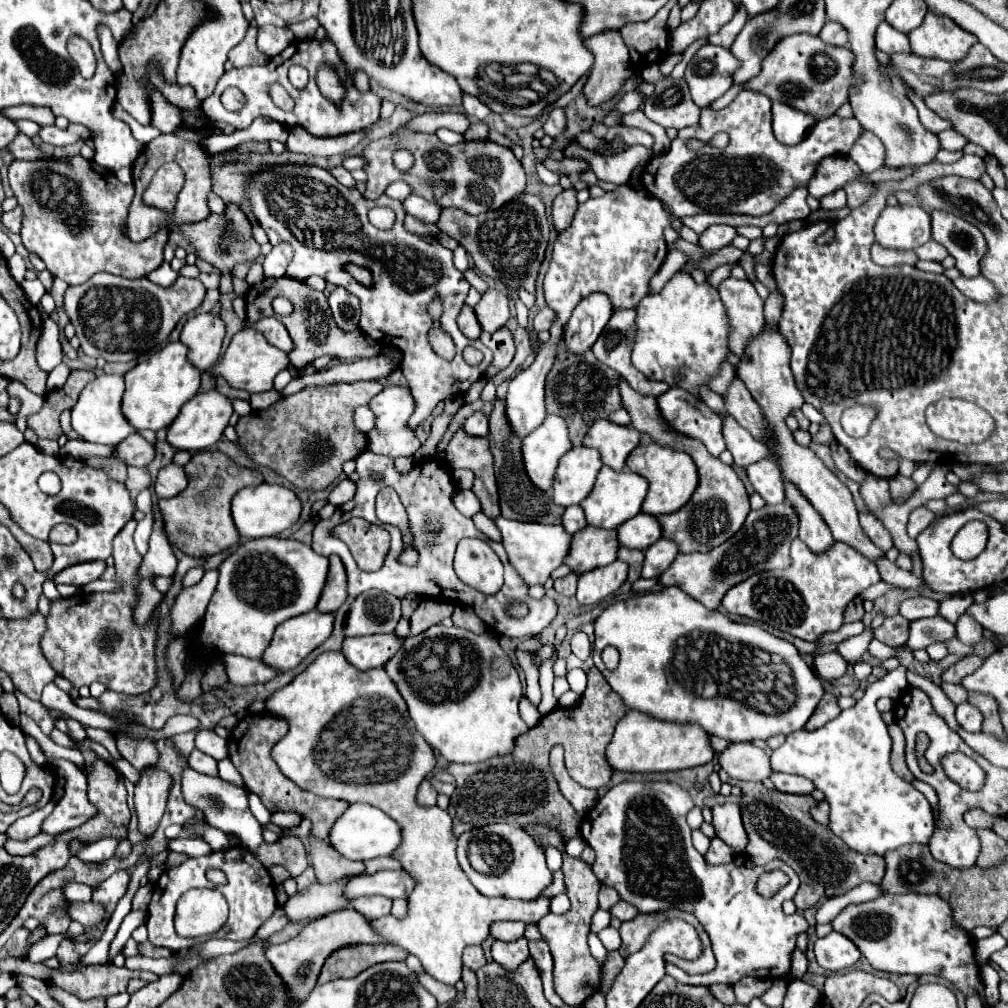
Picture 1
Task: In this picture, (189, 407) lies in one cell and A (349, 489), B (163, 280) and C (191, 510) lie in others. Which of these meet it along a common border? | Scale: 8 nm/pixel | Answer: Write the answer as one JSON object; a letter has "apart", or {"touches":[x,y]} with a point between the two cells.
{"A":"apart","B":"apart","C":{"touches":[203,450]}}

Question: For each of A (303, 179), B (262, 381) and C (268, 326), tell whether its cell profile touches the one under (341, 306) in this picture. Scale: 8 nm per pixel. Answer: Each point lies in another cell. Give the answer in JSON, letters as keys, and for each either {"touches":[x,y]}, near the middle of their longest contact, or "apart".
{"A":{"touches":[357,298]},"B":"apart","C":"apart"}

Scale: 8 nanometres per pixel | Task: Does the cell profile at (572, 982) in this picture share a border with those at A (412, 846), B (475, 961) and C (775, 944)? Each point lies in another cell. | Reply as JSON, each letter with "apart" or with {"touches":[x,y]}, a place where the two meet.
{"A":{"touches":[543,917]},"B":"apart","C":{"touches":[596,876]}}

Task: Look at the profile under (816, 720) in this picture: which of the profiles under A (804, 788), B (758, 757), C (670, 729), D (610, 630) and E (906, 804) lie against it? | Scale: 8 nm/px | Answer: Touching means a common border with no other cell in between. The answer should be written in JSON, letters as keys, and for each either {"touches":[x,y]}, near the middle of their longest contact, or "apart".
{"A":"apart","B":"apart","C":"apart","D":{"touches":[814,710]},"E":{"touches":[824,724]}}

